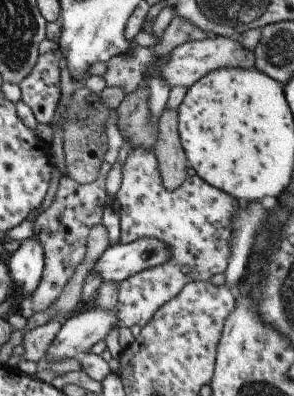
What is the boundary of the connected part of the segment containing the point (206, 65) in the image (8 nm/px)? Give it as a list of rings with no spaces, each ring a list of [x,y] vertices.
[[[208,34],[202,40],[186,41],[174,47],[168,53],[166,62],[160,68],[160,80],[168,89],[172,86],[188,88],[202,76],[217,68],[254,68],[254,54],[252,50],[244,50],[236,37],[222,37],[221,35]]]

